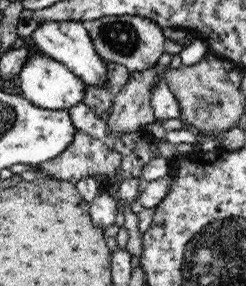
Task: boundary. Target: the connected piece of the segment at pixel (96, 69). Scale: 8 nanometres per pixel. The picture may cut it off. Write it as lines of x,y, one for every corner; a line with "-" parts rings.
45,21
35,27
31,37
38,49
47,56
66,65
71,72
77,74
81,81
89,85
105,85
107,68
105,60
95,51
85,22
76,21

